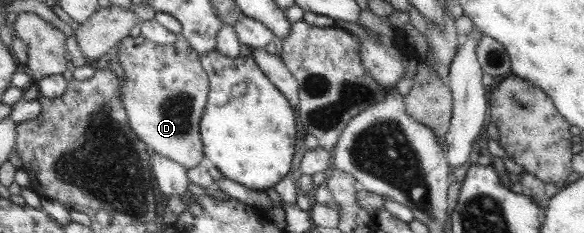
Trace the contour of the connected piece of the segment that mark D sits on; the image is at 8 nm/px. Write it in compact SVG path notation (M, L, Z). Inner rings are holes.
M179 33L175 42L169 46L154 44L142 34L138 37L127 37L116 48L116 60L124 70L125 80L122 81L122 99L130 117L131 126L154 153L160 154L183 168L193 168L204 159L201 133L198 131L203 107L209 92L209 77L201 66L201 57Z

